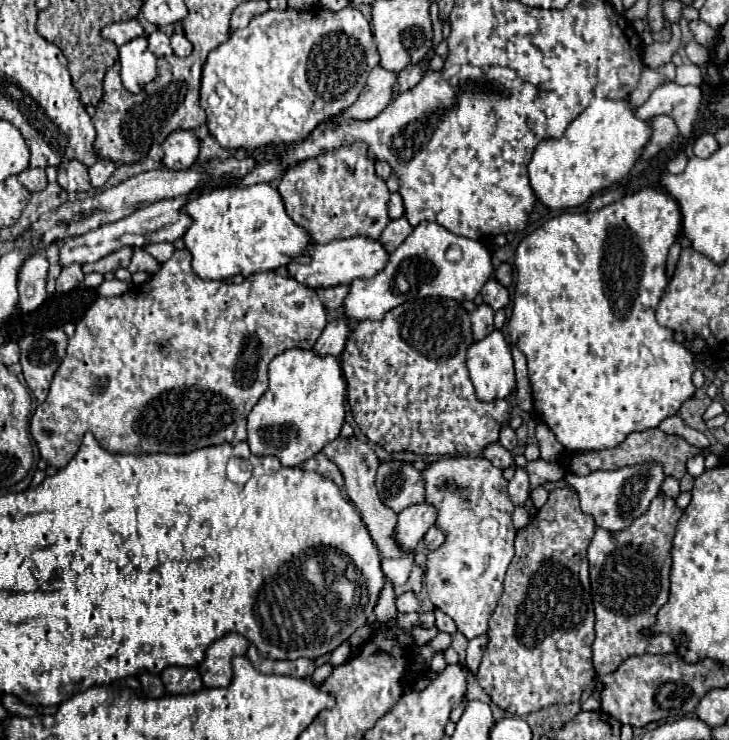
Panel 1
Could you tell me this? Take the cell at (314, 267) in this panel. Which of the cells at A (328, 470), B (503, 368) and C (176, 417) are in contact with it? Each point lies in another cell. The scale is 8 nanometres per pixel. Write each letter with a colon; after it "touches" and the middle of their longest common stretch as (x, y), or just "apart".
A: apart
B: apart
C: touches (302, 283)

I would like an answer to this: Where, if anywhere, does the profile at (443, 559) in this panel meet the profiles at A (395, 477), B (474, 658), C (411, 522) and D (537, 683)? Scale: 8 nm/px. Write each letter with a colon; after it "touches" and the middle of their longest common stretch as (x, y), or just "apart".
A: touches (424, 485)
B: touches (478, 635)
C: touches (434, 509)
D: touches (503, 581)

